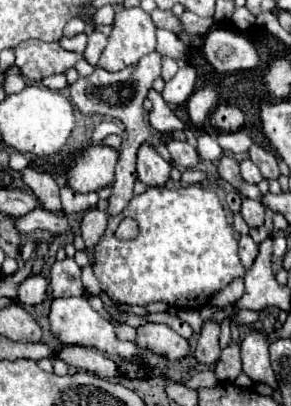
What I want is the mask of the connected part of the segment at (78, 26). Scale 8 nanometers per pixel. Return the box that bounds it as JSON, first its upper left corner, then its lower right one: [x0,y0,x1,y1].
[64,17,84,37]

